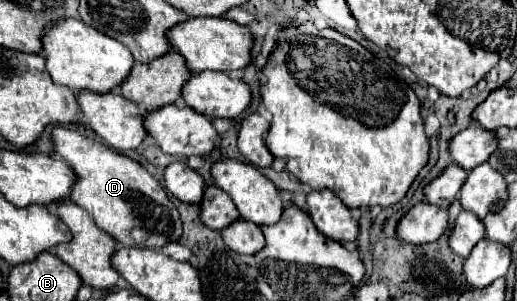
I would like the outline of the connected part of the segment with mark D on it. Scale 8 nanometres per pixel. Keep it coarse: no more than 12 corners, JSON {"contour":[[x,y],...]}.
{"contour":[[62,125],[70,201],[118,243],[160,249],[182,221],[138,161]]}

